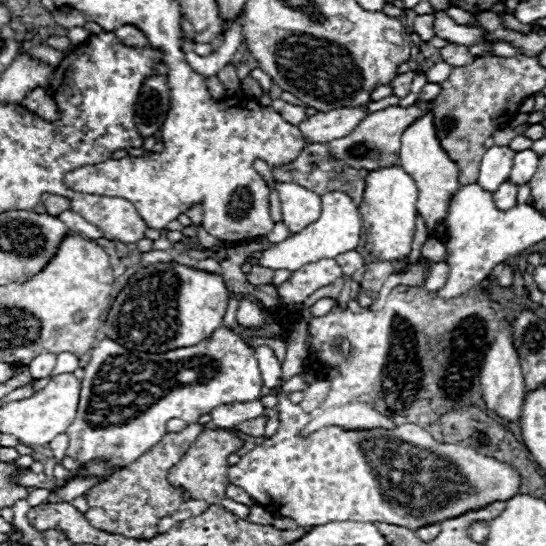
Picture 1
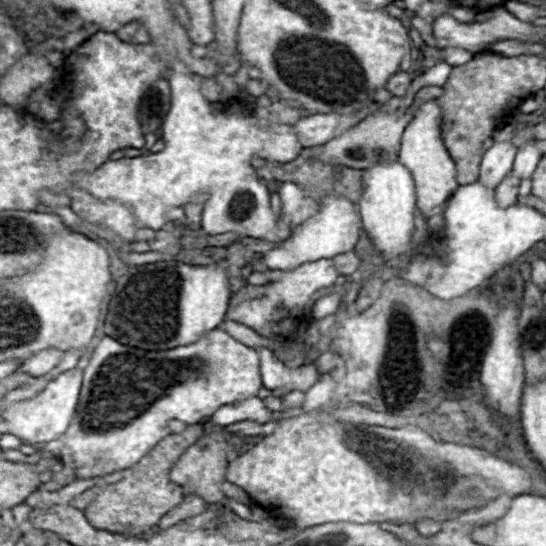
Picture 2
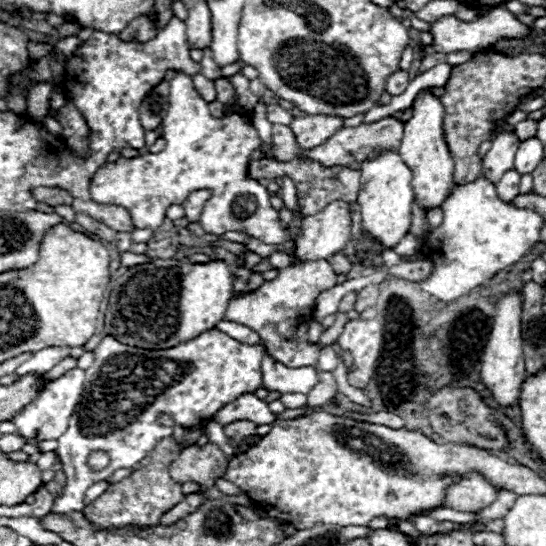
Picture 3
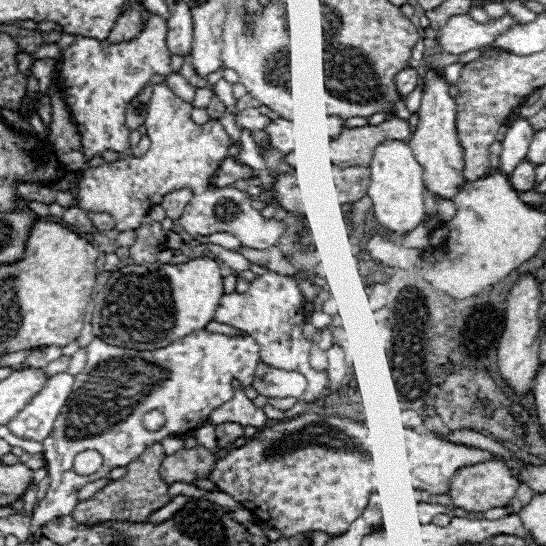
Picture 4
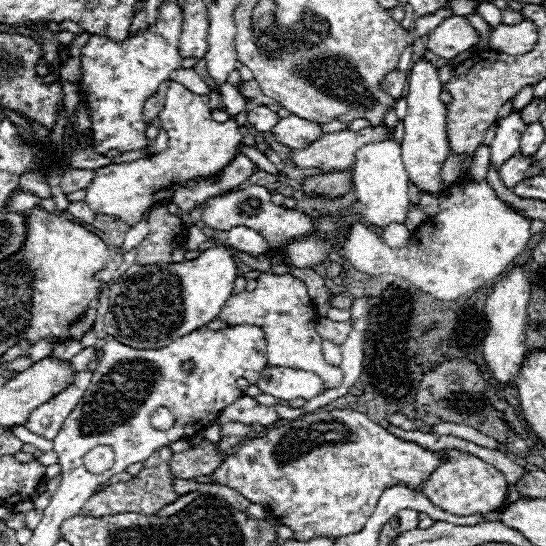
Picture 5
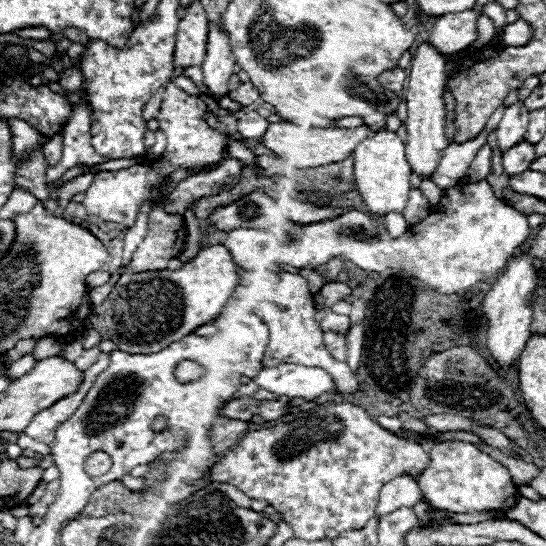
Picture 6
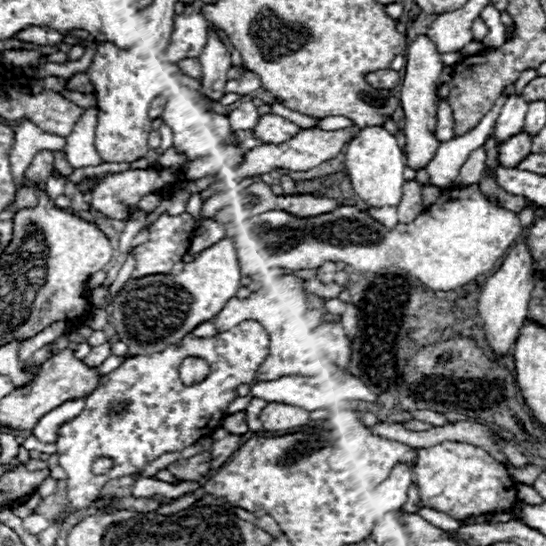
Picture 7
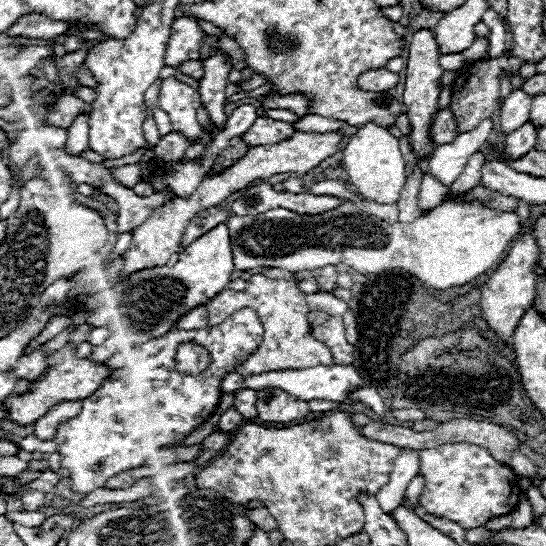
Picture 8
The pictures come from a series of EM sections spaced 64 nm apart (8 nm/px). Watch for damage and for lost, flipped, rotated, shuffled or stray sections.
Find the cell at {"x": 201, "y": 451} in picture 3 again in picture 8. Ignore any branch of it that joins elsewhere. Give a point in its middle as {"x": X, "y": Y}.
{"x": 170, "y": 455}

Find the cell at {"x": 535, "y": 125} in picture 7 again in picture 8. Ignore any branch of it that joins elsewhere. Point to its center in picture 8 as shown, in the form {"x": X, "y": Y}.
{"x": 541, "y": 107}

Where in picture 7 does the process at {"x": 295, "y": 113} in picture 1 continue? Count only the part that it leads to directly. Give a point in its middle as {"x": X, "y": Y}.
{"x": 245, "y": 117}

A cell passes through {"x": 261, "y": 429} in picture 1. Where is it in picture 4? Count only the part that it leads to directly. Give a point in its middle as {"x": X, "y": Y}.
{"x": 229, "y": 432}

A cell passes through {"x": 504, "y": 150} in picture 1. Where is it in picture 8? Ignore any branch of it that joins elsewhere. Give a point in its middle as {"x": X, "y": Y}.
{"x": 515, "y": 112}

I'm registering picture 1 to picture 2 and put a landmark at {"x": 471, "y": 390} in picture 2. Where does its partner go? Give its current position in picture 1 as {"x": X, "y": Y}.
{"x": 471, "y": 390}

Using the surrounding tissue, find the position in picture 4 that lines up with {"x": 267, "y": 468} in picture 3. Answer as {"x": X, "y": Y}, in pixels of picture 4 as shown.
{"x": 255, "y": 470}

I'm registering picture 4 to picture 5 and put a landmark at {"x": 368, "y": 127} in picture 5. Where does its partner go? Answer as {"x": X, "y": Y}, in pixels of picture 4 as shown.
{"x": 380, "y": 125}

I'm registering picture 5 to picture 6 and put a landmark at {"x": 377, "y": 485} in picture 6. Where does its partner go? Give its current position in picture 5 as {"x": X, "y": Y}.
{"x": 375, "y": 490}

